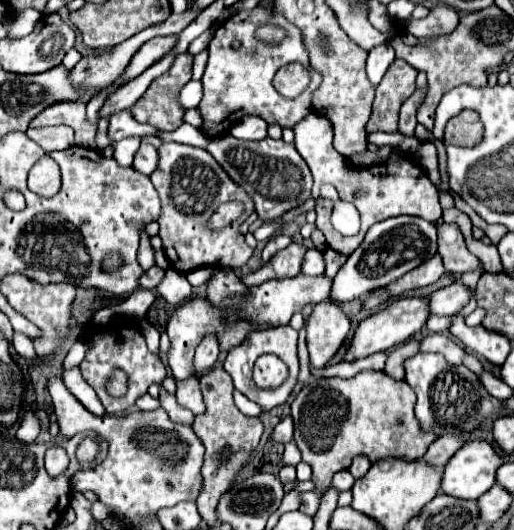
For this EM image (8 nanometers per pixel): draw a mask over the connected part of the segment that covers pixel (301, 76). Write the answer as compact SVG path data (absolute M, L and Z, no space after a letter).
M289 63L281 67L273 79L273 87L279 95L293 99L299 97L309 85L309 69L305 69L301 63Z

